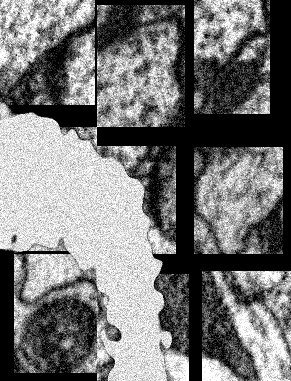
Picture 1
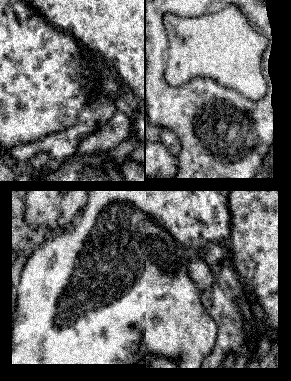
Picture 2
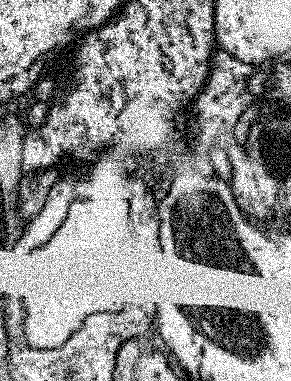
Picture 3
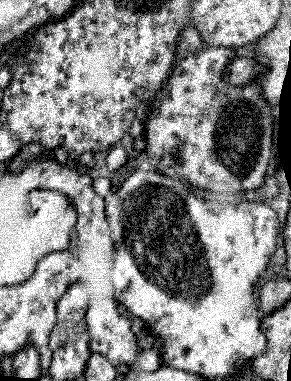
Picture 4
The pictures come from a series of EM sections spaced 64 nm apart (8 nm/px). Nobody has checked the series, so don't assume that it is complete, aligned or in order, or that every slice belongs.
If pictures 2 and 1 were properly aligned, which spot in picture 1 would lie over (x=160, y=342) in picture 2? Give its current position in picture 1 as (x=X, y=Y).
(x=254, y=202)

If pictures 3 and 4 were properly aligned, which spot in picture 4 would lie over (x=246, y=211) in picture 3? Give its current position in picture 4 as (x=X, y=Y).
(x=202, y=195)

